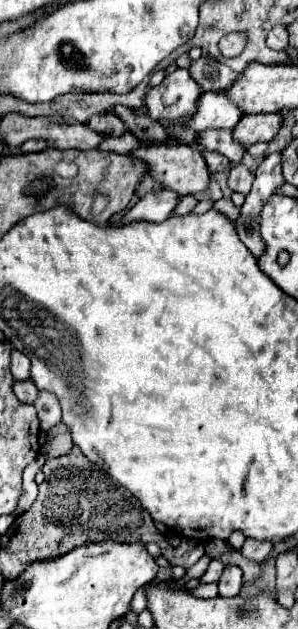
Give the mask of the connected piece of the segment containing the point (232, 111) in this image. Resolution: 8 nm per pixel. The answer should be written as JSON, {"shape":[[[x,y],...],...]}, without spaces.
{"shape":[[[204,93],[198,101],[198,113],[194,117],[186,119],[184,123],[170,123],[166,127],[168,145],[178,143],[178,139],[174,137],[174,131],[178,127],[186,125],[196,133],[204,129],[234,129],[244,115],[246,113],[238,109],[224,93]]]}

